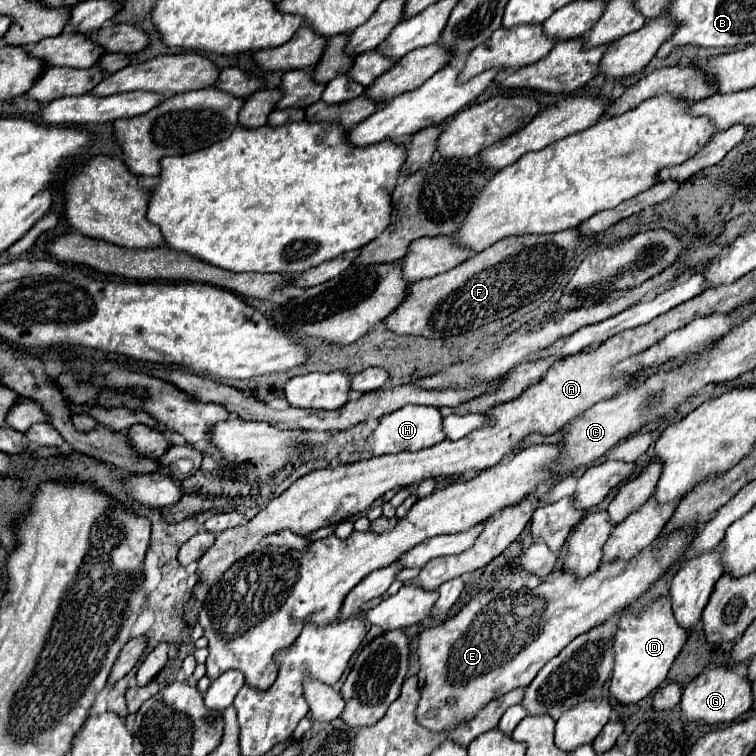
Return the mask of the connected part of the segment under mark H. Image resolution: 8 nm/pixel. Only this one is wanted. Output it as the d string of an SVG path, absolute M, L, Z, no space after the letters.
M405 405L403 409L397 409L389 415L385 415L379 421L379 427L373 431L373 455L389 455L389 453L401 453L401 451L419 451L425 447L431 447L445 439L443 427L441 427L441 413L437 407L427 405Z

